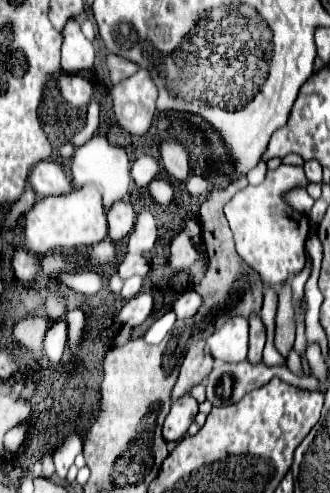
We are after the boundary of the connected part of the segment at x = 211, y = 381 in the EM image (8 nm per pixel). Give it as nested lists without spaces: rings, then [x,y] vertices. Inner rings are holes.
[[[248,360],[238,364],[216,364],[208,376],[206,400],[210,400],[212,406],[234,404],[244,394],[268,384],[274,376],[294,386],[300,382],[300,378],[294,376],[286,366],[270,368],[264,364],[250,364]]]

